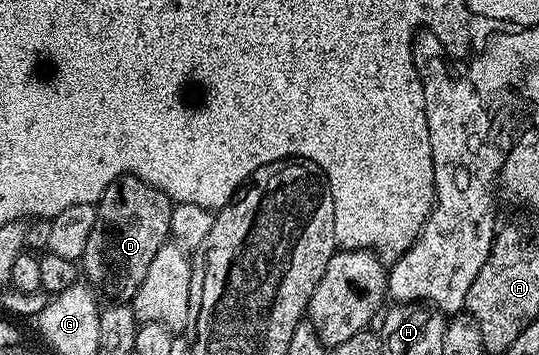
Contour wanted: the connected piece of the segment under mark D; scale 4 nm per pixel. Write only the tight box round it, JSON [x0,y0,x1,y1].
[81,175,173,301]

